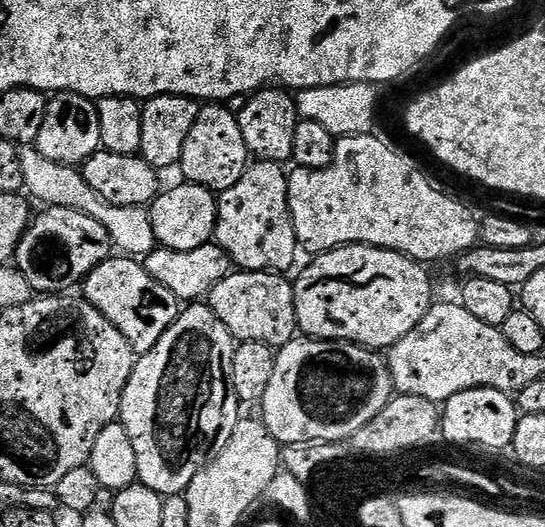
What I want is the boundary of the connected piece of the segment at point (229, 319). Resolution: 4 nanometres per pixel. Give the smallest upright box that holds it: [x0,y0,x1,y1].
[206,270,297,348]

